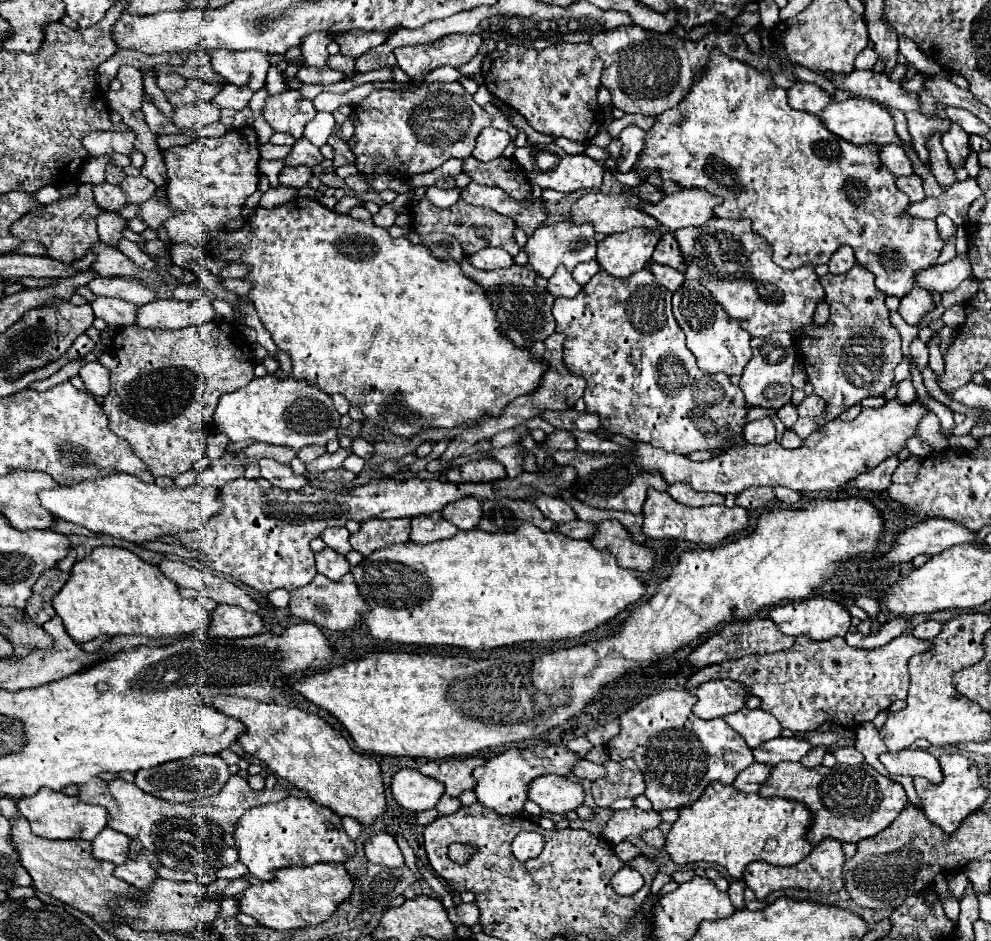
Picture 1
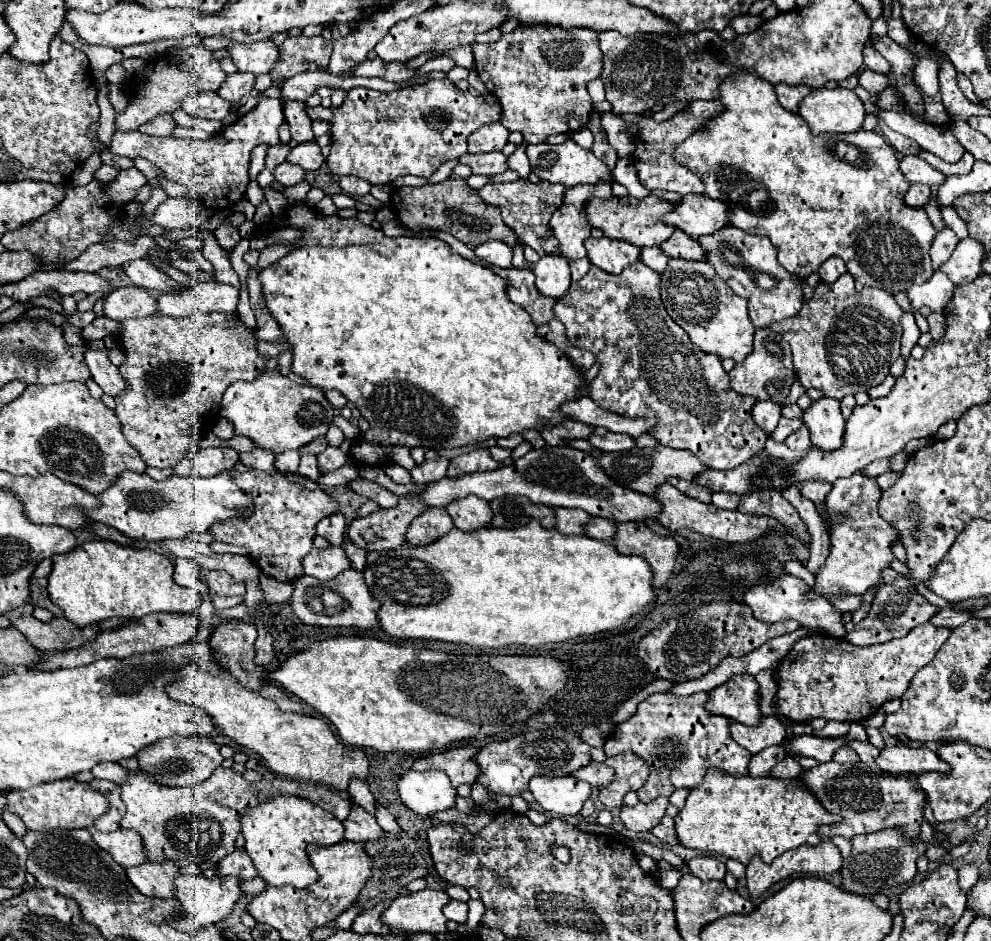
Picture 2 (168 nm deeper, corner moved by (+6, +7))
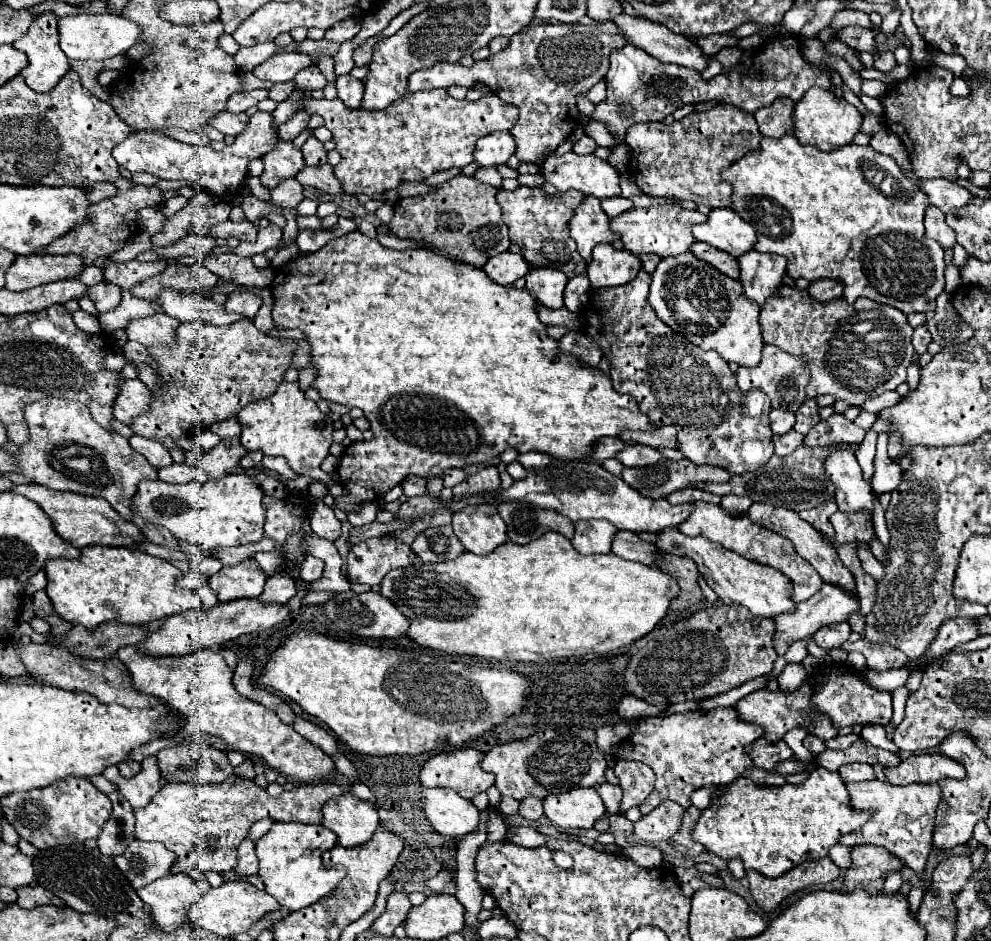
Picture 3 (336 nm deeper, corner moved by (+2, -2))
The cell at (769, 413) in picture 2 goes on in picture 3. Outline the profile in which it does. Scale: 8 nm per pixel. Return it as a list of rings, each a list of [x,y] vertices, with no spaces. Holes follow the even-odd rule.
[[[772,410],[770,412],[770,428],[774,434],[786,434],[796,424],[796,416],[788,410]]]

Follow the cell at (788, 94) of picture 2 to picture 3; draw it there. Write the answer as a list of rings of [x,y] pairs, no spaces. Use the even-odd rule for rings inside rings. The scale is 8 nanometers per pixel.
[[[774,102],[772,106],[764,106],[754,112],[758,128],[768,138],[782,138],[792,130],[792,102]]]

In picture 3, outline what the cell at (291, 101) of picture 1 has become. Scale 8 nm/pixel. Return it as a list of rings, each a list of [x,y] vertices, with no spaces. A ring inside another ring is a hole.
[[[310,136],[304,142],[302,154],[304,154],[304,160],[306,160],[308,166],[322,166],[322,164],[328,162],[326,160],[326,148],[324,148],[324,144],[318,138],[314,138],[314,136]]]

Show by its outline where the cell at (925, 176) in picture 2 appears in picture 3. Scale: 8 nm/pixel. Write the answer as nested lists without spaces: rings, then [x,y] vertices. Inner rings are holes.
[[[936,178],[932,182],[920,182],[920,188],[924,188],[930,204],[940,208],[944,214],[954,208],[966,206],[972,198],[966,186],[962,186],[960,182],[948,182],[944,178]]]

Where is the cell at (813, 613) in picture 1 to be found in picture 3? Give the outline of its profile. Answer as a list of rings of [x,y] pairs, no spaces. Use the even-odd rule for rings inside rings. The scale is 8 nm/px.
[[[668,526],[668,528],[660,530],[656,546],[658,546],[658,550],[664,550],[664,554],[686,556],[686,558],[694,560],[698,564],[698,570],[704,576],[706,584],[718,594],[718,598],[724,604],[746,606],[754,616],[760,616],[760,618],[774,618],[776,614],[782,614],[784,610],[796,608],[794,602],[790,600],[792,584],[788,582],[788,578],[784,578],[784,574],[780,574],[780,570],[776,570],[772,566],[764,566],[764,564],[746,560],[740,554],[726,550],[720,544],[714,544],[704,536],[696,536],[696,538],[686,536],[680,530],[676,530],[676,526]]]

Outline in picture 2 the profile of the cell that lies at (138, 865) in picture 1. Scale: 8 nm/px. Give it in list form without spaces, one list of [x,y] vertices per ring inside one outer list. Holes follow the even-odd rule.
[[[146,861],[144,865],[128,867],[126,875],[130,883],[146,897],[170,899],[172,897],[172,877],[178,877],[180,871],[172,861],[160,861],[160,863]]]

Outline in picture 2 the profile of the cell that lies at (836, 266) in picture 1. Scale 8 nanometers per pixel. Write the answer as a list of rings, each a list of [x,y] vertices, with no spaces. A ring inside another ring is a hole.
[[[830,257],[830,259],[826,259],[826,261],[820,265],[820,269],[818,269],[820,279],[826,281],[826,283],[836,281],[844,271],[846,271],[846,265],[844,265],[844,261],[842,261],[840,257]]]

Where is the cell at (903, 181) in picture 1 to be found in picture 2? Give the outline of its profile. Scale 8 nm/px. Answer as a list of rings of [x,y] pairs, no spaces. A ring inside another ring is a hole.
[[[912,183],[908,193],[904,195],[904,203],[912,205],[912,207],[922,207],[930,197],[930,187],[922,185],[922,183]]]

